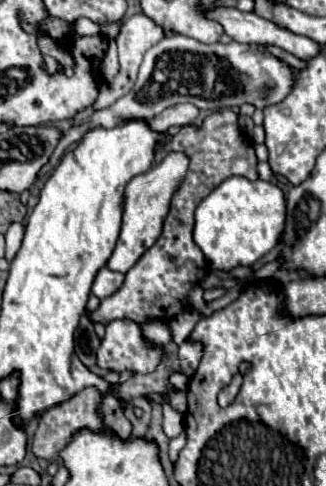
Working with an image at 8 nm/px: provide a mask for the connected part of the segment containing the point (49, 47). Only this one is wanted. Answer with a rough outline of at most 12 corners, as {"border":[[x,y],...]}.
{"border":[[47,35],[38,37],[42,54],[72,67],[72,57]]}

